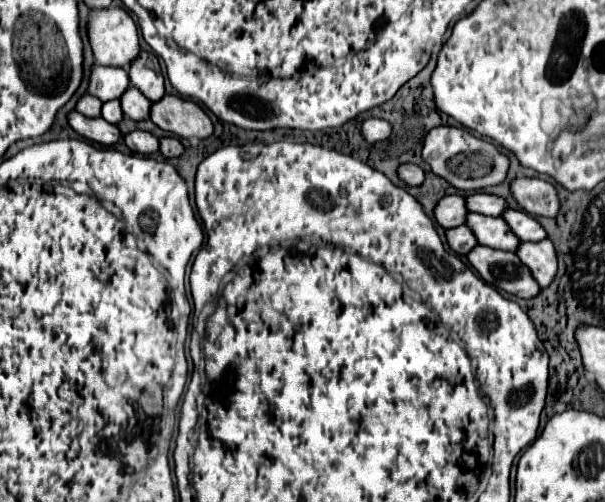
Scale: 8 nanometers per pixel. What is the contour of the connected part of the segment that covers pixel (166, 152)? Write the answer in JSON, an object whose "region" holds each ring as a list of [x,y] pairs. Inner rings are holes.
{"region":[[[161,137],[159,139],[159,153],[163,157],[179,157],[183,153],[183,145],[177,137]]]}

